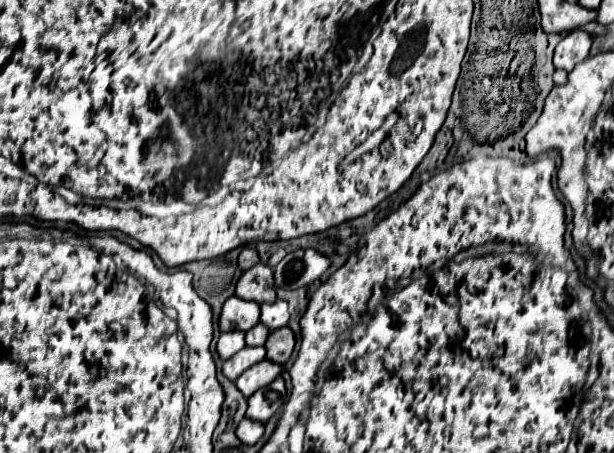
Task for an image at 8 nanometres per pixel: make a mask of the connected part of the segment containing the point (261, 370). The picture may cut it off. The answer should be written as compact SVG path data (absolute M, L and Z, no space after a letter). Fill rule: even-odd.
M264 359L256 365L252 365L250 369L246 369L238 379L236 379L236 387L240 389L240 393L244 397L250 397L254 391L258 391L260 387L272 383L272 379L276 379L280 375L282 367Z

